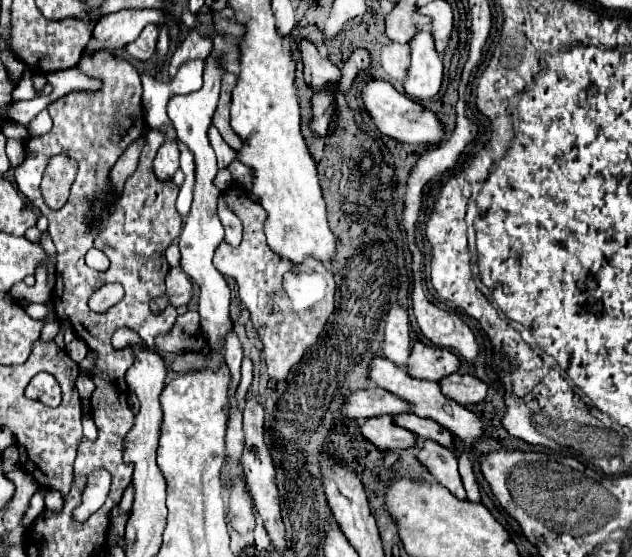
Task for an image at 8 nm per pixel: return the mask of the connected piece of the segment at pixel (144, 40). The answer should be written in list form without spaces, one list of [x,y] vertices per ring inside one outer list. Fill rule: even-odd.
[[[148,24],[142,34],[130,42],[124,50],[134,56],[136,60],[148,60],[152,54],[154,54],[154,48],[156,48],[156,40],[158,40],[158,26],[154,24]]]

